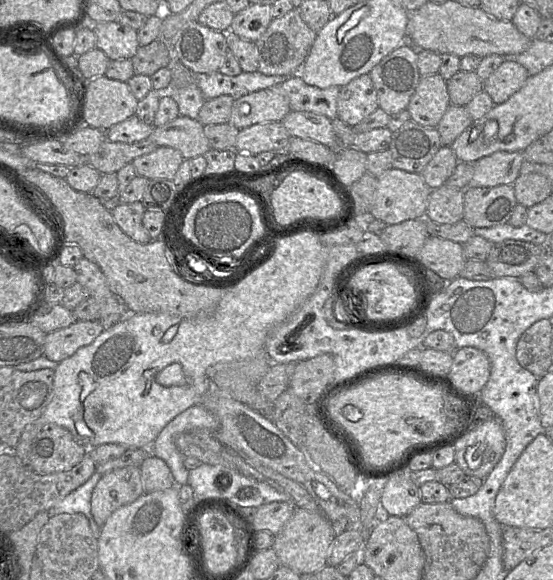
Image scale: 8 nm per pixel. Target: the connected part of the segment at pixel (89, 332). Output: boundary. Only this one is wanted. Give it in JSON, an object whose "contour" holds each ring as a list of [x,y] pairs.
{"contour":[[[75,321],[66,328],[47,334],[44,356],[60,363],[80,348],[90,345],[104,330],[99,321]]]}

